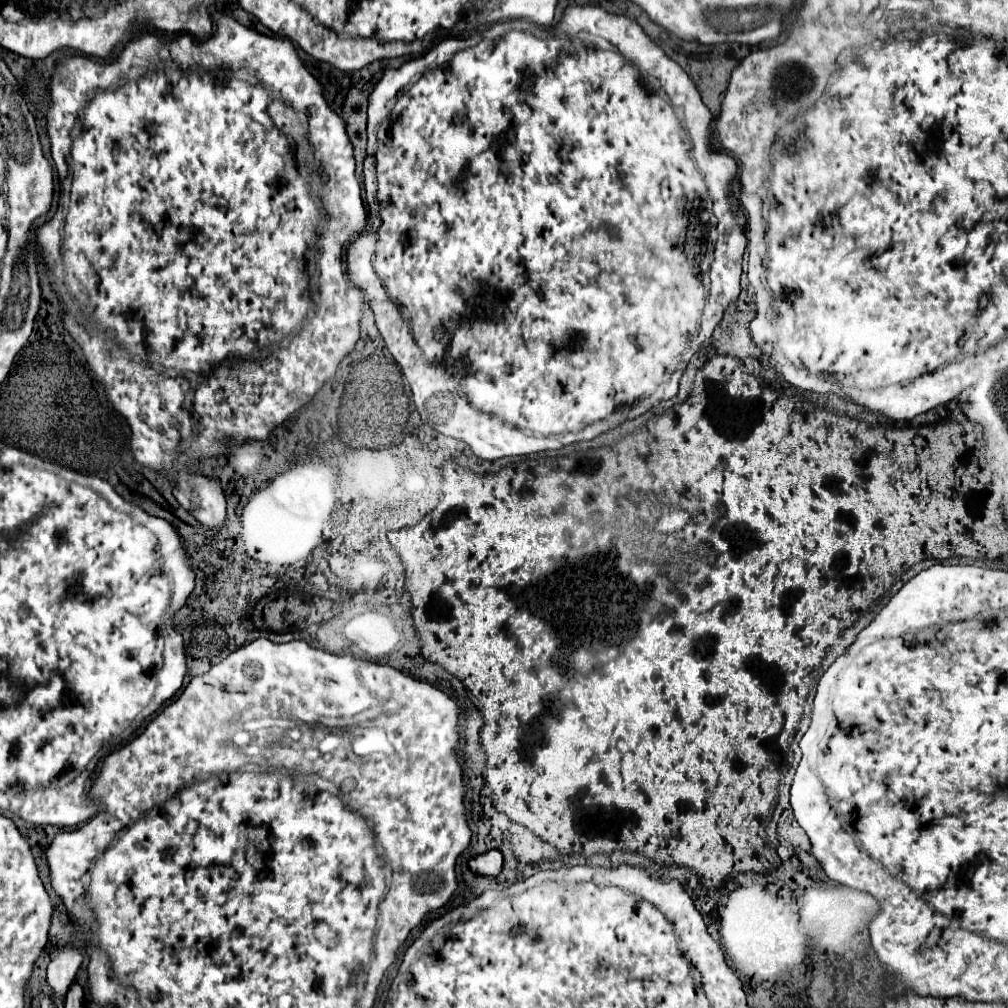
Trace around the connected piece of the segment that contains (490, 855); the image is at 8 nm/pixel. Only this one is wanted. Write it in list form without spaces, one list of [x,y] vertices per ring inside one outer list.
[[[487,851],[487,853],[471,859],[469,867],[473,873],[485,875],[485,877],[497,877],[503,867],[503,855],[501,855],[501,851]]]

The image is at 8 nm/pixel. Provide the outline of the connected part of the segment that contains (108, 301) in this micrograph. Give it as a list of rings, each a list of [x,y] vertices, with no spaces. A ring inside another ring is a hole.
[[[224,13],[215,14],[214,17],[216,20],[216,28],[206,39],[199,41],[188,33],[179,33],[176,36],[179,37],[179,35],[185,35],[185,39],[189,37],[187,47],[181,49],[181,53],[185,53],[185,55],[181,55],[181,59],[191,59],[191,61],[193,61],[187,69],[181,69],[177,63],[174,64],[173,61],[175,61],[175,57],[173,57],[173,60],[171,59],[169,49],[167,49],[166,45],[168,42],[164,36],[157,35],[156,33],[149,34],[149,32],[146,33],[146,31],[140,31],[141,35],[139,35],[137,39],[132,39],[127,42],[124,45],[126,47],[123,47],[113,61],[110,61],[109,63],[81,55],[65,57],[65,59],[55,67],[55,73],[53,73],[53,77],[51,77],[51,107],[49,107],[49,115],[47,115],[47,135],[49,135],[49,141],[51,141],[51,157],[53,157],[53,161],[55,161],[55,167],[57,167],[59,177],[67,177],[67,161],[72,161],[71,171],[73,179],[71,185],[71,203],[69,203],[69,211],[67,211],[65,227],[63,227],[63,231],[65,231],[65,235],[63,235],[63,265],[65,265],[65,280],[63,280],[63,282],[65,283],[60,281],[62,279],[54,279],[55,281],[51,281],[51,287],[56,288],[53,289],[53,291],[55,291],[59,296],[62,296],[60,297],[61,304],[67,304],[63,306],[63,311],[70,312],[64,313],[63,326],[67,331],[69,331],[70,335],[74,338],[77,344],[79,344],[83,352],[85,352],[86,361],[94,375],[94,380],[105,387],[105,393],[107,393],[109,403],[111,403],[111,405],[113,405],[113,407],[115,407],[115,409],[117,409],[117,411],[127,419],[127,423],[129,423],[129,427],[131,427],[131,451],[133,451],[135,461],[137,461],[139,465],[143,465],[143,467],[151,467],[151,469],[155,469],[157,473],[161,473],[161,475],[165,475],[165,477],[173,480],[173,495],[175,495],[175,499],[177,499],[177,501],[181,503],[181,507],[185,507],[185,509],[187,509],[187,511],[189,511],[189,513],[191,513],[191,515],[193,515],[193,517],[195,517],[195,519],[197,519],[205,529],[219,529],[219,527],[225,525],[225,521],[227,521],[227,515],[225,515],[225,495],[223,495],[223,489],[221,489],[219,481],[215,481],[215,479],[211,479],[211,477],[205,477],[205,475],[198,473],[195,467],[201,463],[201,459],[209,459],[209,457],[225,455],[225,453],[227,453],[227,441],[233,441],[233,443],[245,443],[245,441],[251,441],[251,439],[253,439],[253,441],[265,441],[265,439],[271,435],[271,431],[273,431],[275,427],[279,427],[283,421],[289,419],[289,415],[293,415],[297,409],[301,409],[305,403],[309,403],[311,397],[313,397],[313,395],[315,395],[315,393],[325,385],[325,381],[329,381],[329,379],[337,373],[337,367],[339,367],[339,363],[343,361],[343,357],[347,357],[347,355],[355,349],[355,343],[359,341],[359,323],[361,323],[361,315],[363,315],[363,309],[365,309],[365,305],[367,305],[367,303],[363,301],[363,293],[361,293],[361,291],[359,291],[359,289],[349,281],[349,277],[347,277],[347,273],[345,273],[345,269],[343,269],[343,263],[341,263],[341,251],[343,251],[343,245],[345,245],[347,241],[351,241],[353,237],[357,237],[361,231],[365,231],[365,225],[367,225],[367,213],[365,213],[365,207],[363,207],[363,201],[361,201],[361,185],[359,185],[359,179],[357,179],[357,175],[355,175],[353,145],[351,145],[351,141],[349,141],[349,137],[347,137],[345,121],[343,121],[343,119],[341,119],[341,117],[339,117],[339,115],[337,115],[337,113],[327,105],[327,101],[325,101],[325,97],[323,97],[323,91],[313,91],[313,87],[319,87],[319,85],[315,83],[315,79],[311,77],[311,73],[305,69],[305,65],[303,65],[303,61],[299,59],[299,55],[297,55],[297,51],[295,51],[295,47],[293,47],[291,41],[287,41],[287,39],[275,39],[275,37],[261,37],[259,33],[251,33],[253,29],[249,29],[249,27],[245,27],[245,25],[241,25],[241,23],[237,23],[233,17]],[[239,69],[253,71],[253,73],[257,75],[257,79],[259,79],[259,81],[261,81],[261,83],[263,83],[263,85],[265,85],[273,95],[277,95],[279,99],[283,99],[285,103],[289,103],[297,113],[295,113],[289,105],[283,105],[283,101],[279,101],[277,97],[271,97],[271,93],[267,93],[267,89],[263,89],[259,83],[253,85],[253,83],[249,83],[249,81],[243,81],[243,79],[233,77],[233,71],[239,71]],[[311,147],[313,147],[313,159],[315,159],[315,163],[321,165],[321,169],[323,169],[323,173],[325,173],[325,183],[323,183],[323,187],[321,187],[321,191],[319,191],[321,202],[316,194],[316,184],[321,182],[321,177],[319,177],[321,175],[319,174],[314,162],[311,160]],[[219,369],[221,369],[221,385],[209,385],[209,379],[207,379],[205,385],[199,385],[199,383],[193,383],[193,381],[187,379],[189,373],[195,373],[195,375],[199,375],[199,377],[201,377],[201,375],[207,375],[207,377],[209,377],[209,375],[215,375],[215,371],[219,371]]]

